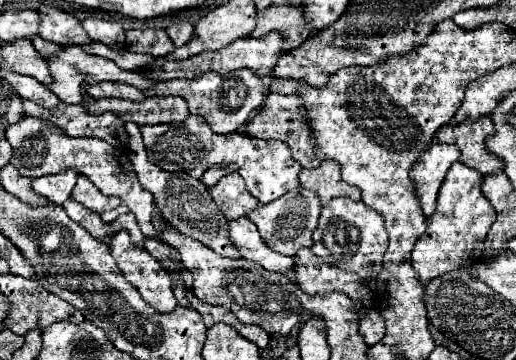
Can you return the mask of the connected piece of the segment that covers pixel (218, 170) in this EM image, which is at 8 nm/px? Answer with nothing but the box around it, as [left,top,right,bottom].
[203,164,238,186]

